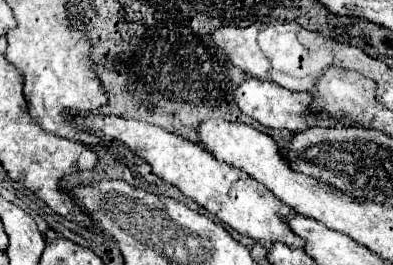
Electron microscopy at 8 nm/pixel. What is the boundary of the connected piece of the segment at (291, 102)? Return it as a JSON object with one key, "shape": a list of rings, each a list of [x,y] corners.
{"shape":[[[247,78],[245,82],[241,82],[237,86],[233,100],[243,114],[255,118],[259,124],[269,126],[269,128],[287,128],[291,132],[301,132],[301,130],[311,128],[311,126],[327,126],[327,128],[329,126],[341,126],[341,124],[329,120],[327,116],[307,112],[307,106],[311,104],[309,92],[289,92],[289,90],[285,90],[273,82],[261,82],[257,78]]]}

